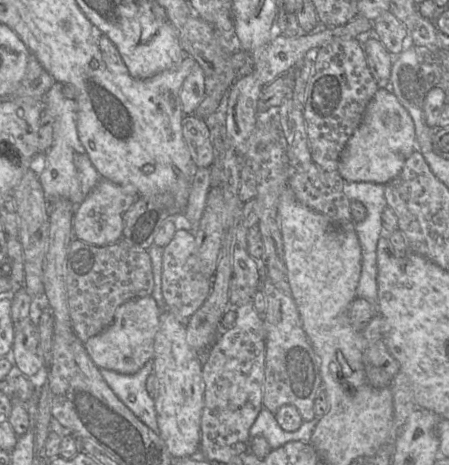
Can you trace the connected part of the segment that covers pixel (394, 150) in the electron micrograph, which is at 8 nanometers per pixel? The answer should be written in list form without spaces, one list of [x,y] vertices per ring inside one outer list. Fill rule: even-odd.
[[[379,88],[368,103],[359,126],[342,150],[337,171],[347,182],[372,182],[386,185],[398,176],[406,160],[416,149],[415,125],[408,111],[389,89]]]

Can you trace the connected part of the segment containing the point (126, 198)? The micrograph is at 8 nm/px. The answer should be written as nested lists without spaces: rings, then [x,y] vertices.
[[[101,178],[84,201],[76,206],[73,218],[73,238],[95,246],[105,246],[120,241],[124,214],[138,196],[135,188],[123,188]]]

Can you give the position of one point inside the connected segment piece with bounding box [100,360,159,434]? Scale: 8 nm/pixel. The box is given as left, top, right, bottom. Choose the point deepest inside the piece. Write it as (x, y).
(130, 388)

